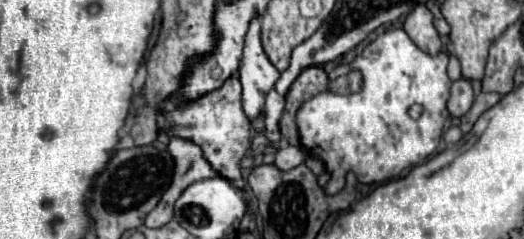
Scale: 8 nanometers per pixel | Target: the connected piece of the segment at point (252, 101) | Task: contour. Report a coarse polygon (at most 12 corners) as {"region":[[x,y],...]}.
{"region":[[260,17],[244,37],[242,107],[250,121],[262,113],[280,71],[260,43]]}

